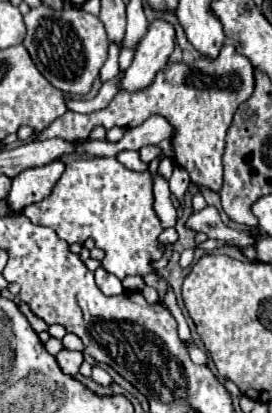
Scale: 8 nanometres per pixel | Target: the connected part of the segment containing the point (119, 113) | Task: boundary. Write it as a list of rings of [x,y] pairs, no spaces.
[[[231,43],[223,47],[223,53],[215,61],[199,57],[193,63],[169,63],[163,67],[155,81],[135,93],[119,91],[107,109],[81,115],[67,111],[63,117],[55,119],[39,139],[61,137],[67,141],[87,139],[95,125],[111,127],[137,127],[149,115],[163,115],[173,125],[173,151],[175,161],[183,167],[195,187],[207,187],[211,191],[221,191],[223,187],[223,153],[225,153],[225,135],[233,121],[233,115],[241,103],[245,103],[255,89],[255,69],[247,57],[239,55]]]

